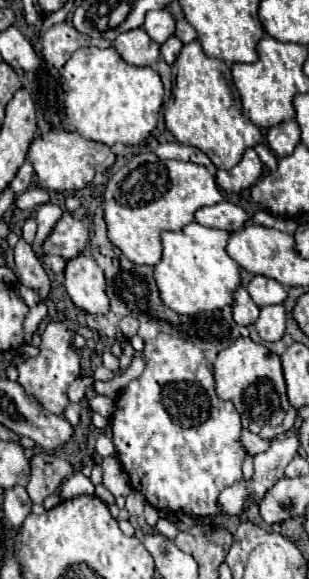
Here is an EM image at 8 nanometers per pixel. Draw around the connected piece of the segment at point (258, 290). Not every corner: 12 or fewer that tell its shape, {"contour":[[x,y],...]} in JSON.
{"contour":[[266,276],[246,288],[258,306],[282,304],[286,288]]}

